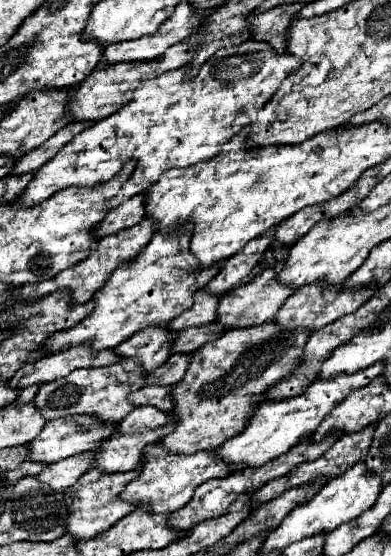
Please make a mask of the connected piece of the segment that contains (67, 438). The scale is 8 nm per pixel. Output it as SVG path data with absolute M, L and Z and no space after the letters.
M72 415L70 419L54 419L48 421L44 425L44 429L40 431L40 435L36 439L32 439L30 443L26 443L24 447L28 447L28 459L34 459L36 463L56 463L62 461L66 457L78 455L82 451L94 451L102 439L110 437L116 425L106 425L100 423L98 419L92 419L88 415Z

